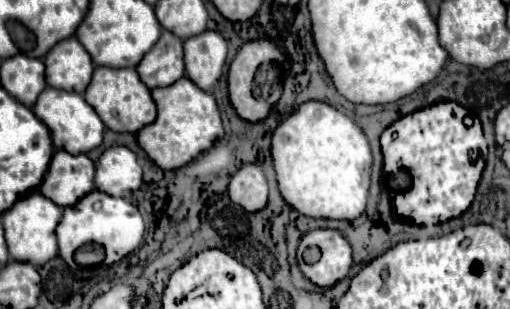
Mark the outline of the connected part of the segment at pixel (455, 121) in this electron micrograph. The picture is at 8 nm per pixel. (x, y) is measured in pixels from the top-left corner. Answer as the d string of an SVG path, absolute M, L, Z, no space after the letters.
M438 101L430 107L424 107L400 117L382 133L380 146L383 154L383 174L385 177L390 177L400 173L398 183L402 185L390 191L390 199L400 217L412 219L416 225L436 225L462 215L470 207L482 169L484 169L486 141L484 141L480 119L474 117L474 121L466 125L464 123L466 115L468 111L456 101Z

